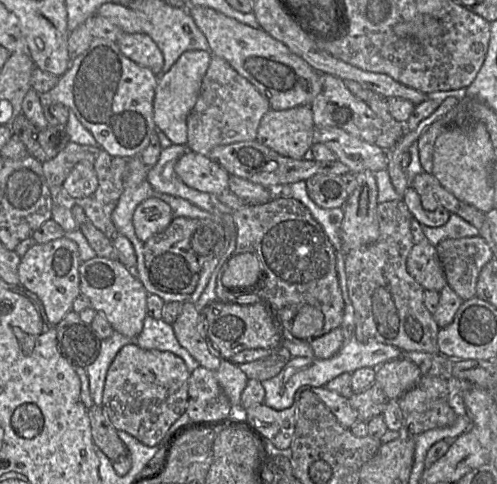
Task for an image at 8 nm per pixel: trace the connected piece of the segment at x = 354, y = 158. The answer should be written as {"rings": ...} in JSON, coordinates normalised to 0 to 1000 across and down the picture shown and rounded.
{"rings":[[[634,262],[632,295],[648,295],[670,312],[678,331],[694,339],[702,353],[730,351],[751,355],[781,347],[775,310],[722,287],[678,262]]]}

